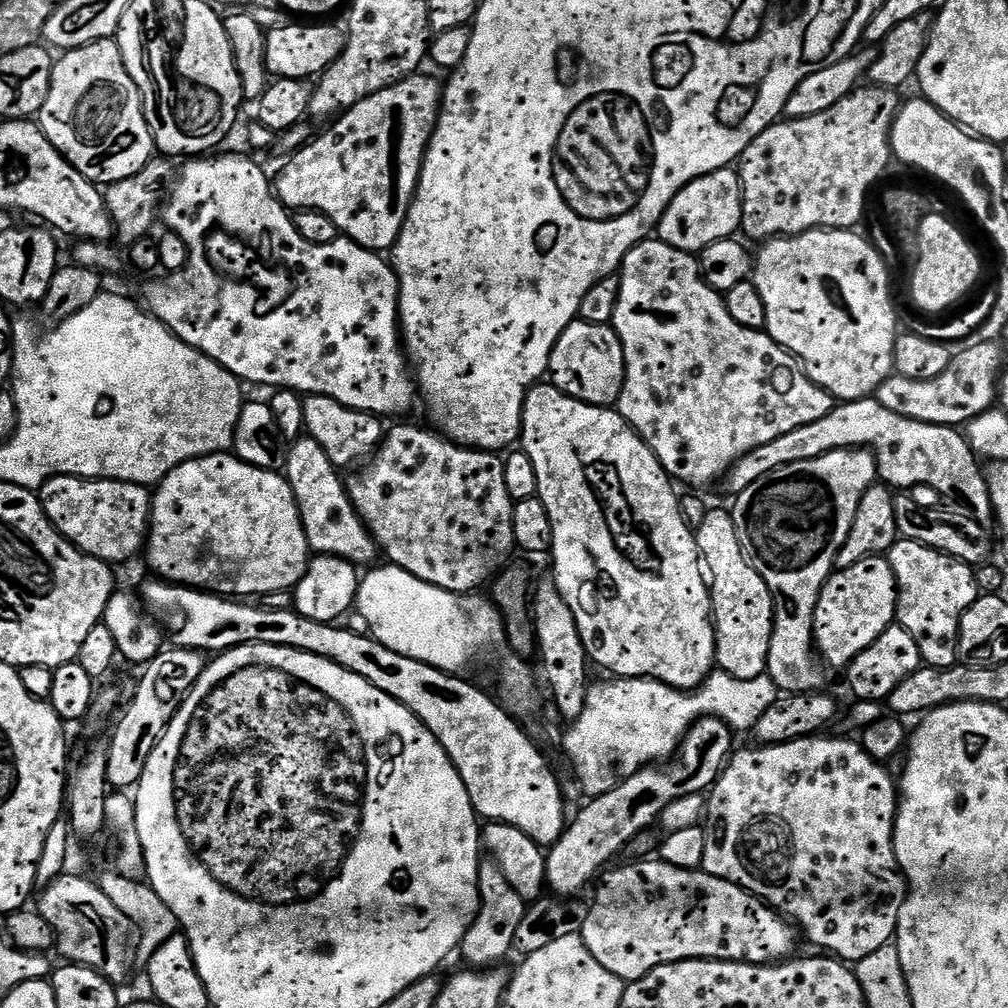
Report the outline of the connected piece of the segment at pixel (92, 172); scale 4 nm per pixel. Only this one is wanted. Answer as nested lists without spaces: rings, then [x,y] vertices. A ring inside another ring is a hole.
[[[115,39],[70,48],[52,65],[50,94],[38,123],[46,138],[84,177],[97,186],[134,178],[154,159],[144,100],[122,62]]]

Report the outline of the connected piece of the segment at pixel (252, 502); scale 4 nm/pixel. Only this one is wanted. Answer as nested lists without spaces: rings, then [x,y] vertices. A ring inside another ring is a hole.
[[[215,452],[202,458],[194,458],[190,462],[182,462],[166,474],[166,478],[155,485],[152,492],[152,519],[148,522],[148,539],[146,541],[146,556],[148,564],[155,575],[170,584],[179,584],[189,588],[211,590],[225,598],[261,598],[270,595],[272,591],[286,591],[295,589],[300,579],[306,574],[310,563],[310,549],[306,542],[306,530],[302,526],[300,511],[296,505],[294,494],[290,490],[288,481],[279,471],[270,468],[259,468],[248,464],[235,454]]]

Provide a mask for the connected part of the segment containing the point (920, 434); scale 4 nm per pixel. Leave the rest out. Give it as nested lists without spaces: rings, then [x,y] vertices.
[[[874,398],[837,403],[826,418],[798,426],[798,430],[790,430],[790,434],[782,434],[782,438],[774,438],[774,442],[758,446],[758,450],[743,456],[728,471],[722,483],[732,491],[733,497],[738,497],[746,486],[754,486],[758,478],[766,478],[766,474],[782,466],[806,462],[839,448],[867,448],[875,452],[879,479],[893,490],[912,490],[908,488],[920,488],[925,484],[960,504],[969,504],[972,507],[969,508],[970,515],[978,523],[985,526],[993,523],[988,478],[965,437],[956,428],[902,418],[902,414],[893,414]]]

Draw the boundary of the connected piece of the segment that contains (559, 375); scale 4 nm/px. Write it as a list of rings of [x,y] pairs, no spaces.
[[[576,319],[562,335],[550,354],[551,383],[568,396],[599,408],[615,405],[624,385],[624,346],[615,328]]]

